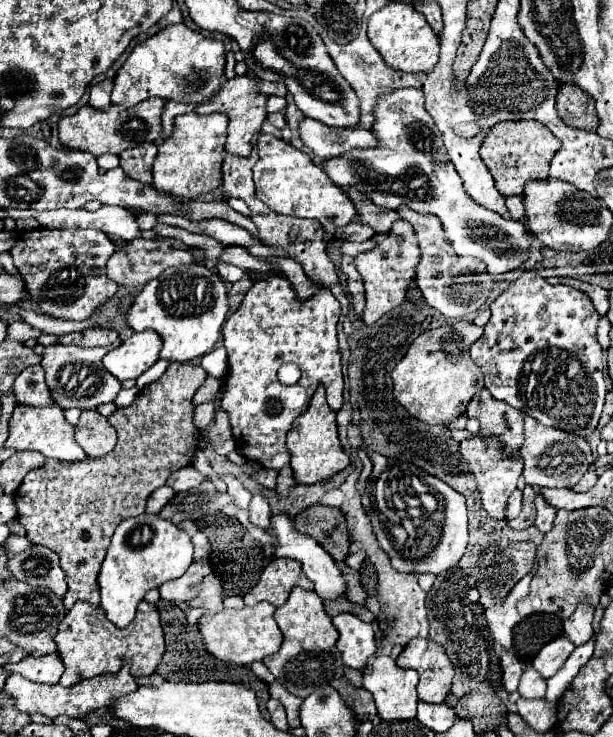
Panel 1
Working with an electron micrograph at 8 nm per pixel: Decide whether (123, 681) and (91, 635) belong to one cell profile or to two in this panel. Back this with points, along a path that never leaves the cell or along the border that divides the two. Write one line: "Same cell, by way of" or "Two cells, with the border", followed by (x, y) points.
Two cells, with the border (59, 683), (63, 687), (70, 687), (85, 679), (97, 677), (97, 675), (118, 673), (125, 665), (129, 665), (131, 675), (135, 678)

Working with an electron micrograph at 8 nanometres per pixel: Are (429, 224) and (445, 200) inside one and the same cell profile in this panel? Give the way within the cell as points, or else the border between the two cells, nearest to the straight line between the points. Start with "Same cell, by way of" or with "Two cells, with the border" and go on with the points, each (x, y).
Two cells, with the border (397, 210), (400, 206), (409, 206), (419, 213), (436, 215), (441, 220), (446, 238), (453, 244), (455, 253), (462, 258), (473, 257)

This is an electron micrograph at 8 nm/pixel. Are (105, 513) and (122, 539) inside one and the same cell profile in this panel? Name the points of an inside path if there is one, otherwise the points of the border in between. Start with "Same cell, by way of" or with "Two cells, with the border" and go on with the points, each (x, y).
Two cells, with the border (100, 606), (100, 591), (97, 579), (113, 533), (121, 521), (131, 517), (138, 517), (146, 512)

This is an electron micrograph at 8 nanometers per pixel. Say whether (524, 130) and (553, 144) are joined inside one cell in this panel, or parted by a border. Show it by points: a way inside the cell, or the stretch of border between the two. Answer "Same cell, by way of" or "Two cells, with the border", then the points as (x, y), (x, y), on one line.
Same cell, by way of (540, 137)

